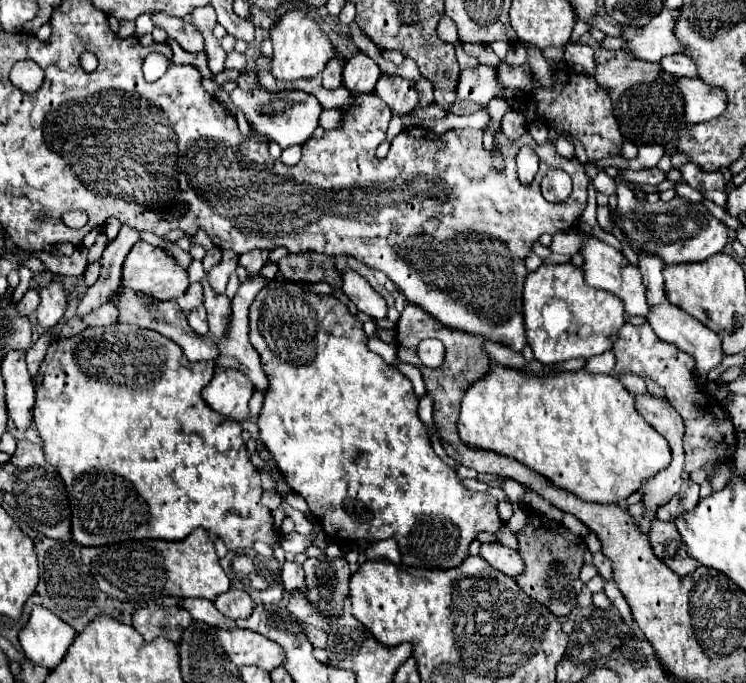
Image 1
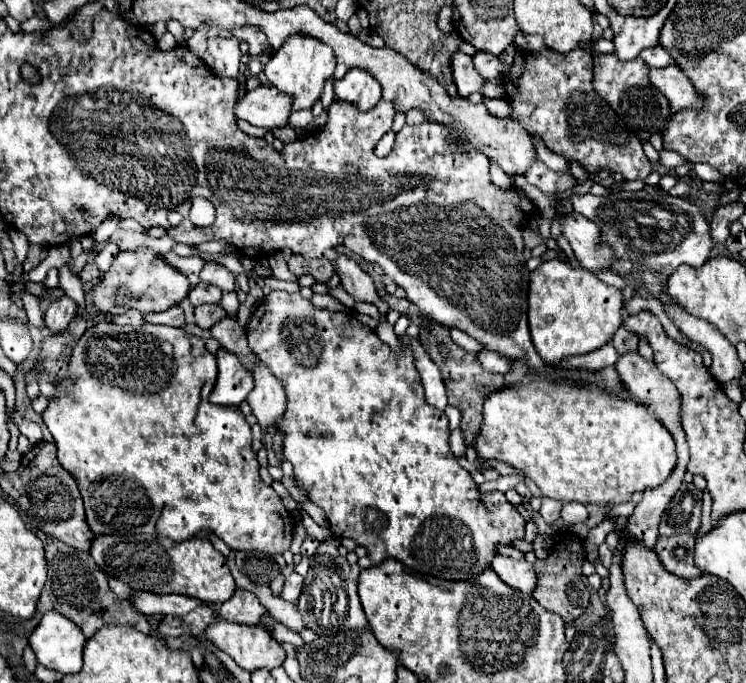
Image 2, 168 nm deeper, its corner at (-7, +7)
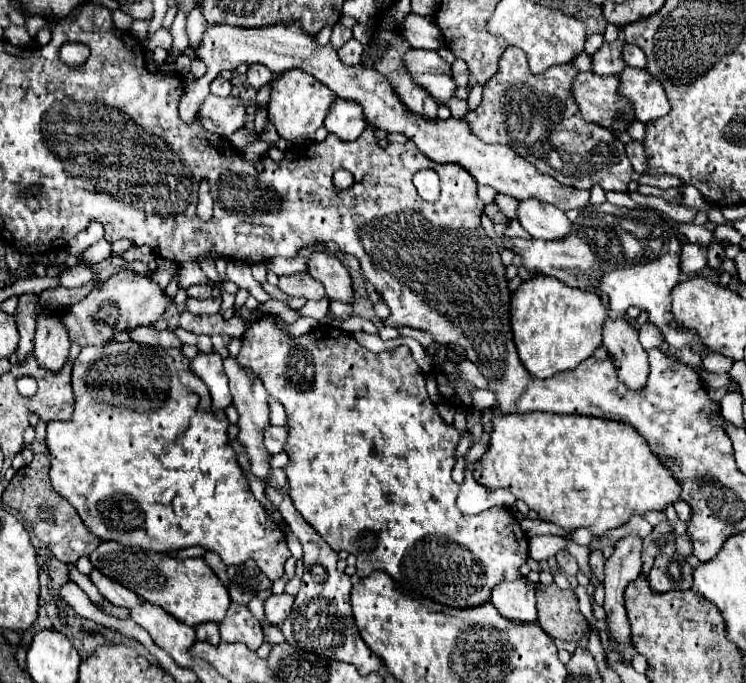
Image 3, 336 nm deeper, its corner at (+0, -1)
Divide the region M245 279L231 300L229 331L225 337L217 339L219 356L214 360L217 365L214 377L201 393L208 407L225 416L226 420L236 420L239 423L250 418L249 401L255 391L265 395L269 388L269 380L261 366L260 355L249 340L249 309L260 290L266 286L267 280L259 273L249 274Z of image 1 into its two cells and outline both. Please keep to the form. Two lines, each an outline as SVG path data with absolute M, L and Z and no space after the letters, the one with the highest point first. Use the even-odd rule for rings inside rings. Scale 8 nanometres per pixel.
M259 273L249 274L245 279L246 280L239 285L240 288L234 299L231 300L229 331L225 337L217 339L219 356L217 356L214 362L217 367L228 367L240 370L240 372L243 372L248 380L250 380L250 383L253 384L255 391L265 395L269 388L269 380L261 366L260 355L249 340L249 309L260 290L266 286L267 280Z
M217 367L213 376L201 393L208 407L226 420L241 423L250 418L249 401L255 389L246 375L235 368Z

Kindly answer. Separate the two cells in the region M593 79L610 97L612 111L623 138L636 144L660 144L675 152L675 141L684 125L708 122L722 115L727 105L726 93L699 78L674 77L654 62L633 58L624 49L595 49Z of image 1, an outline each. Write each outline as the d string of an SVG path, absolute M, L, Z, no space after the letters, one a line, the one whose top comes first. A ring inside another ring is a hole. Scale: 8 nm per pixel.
M595 49L593 79L610 97L612 111L623 138L636 144L660 144L668 152L675 152L675 141L685 122L685 108L675 89L675 77L667 74L654 62L633 58L624 49Z
M675 77L675 89L683 101L686 123L708 122L726 110L726 93L699 78Z

